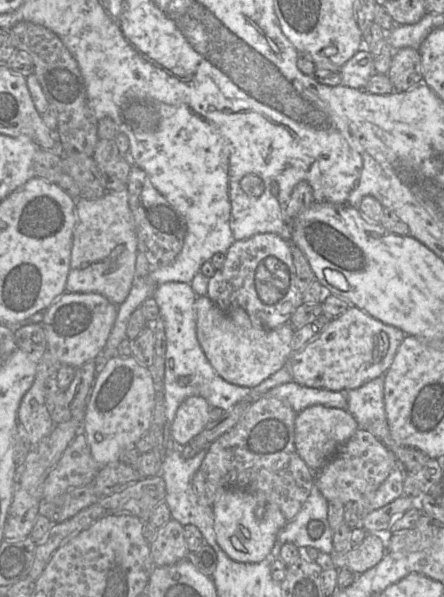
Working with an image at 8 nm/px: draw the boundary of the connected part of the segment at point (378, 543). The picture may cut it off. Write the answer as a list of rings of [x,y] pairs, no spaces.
[[[374,532],[367,533],[362,543],[346,552],[335,552],[331,555],[331,563],[337,570],[348,569],[356,575],[378,564],[387,553],[386,542],[391,533]]]

